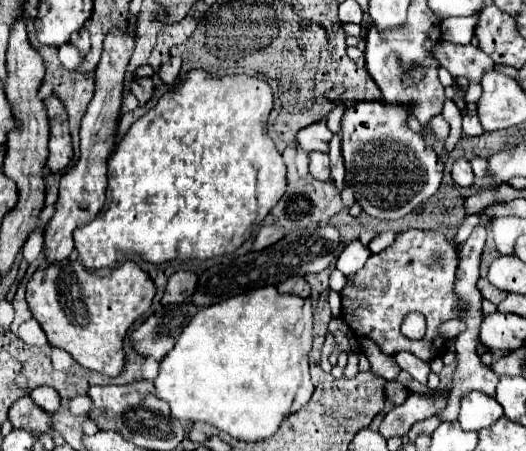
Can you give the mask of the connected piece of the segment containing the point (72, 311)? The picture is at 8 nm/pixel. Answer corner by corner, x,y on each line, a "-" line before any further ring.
65,259
35,271
27,285
27,303
49,343
71,353
79,365
109,377
123,373
123,341
129,327
151,307
153,297
155,285
151,277
131,261
107,275
93,275
81,263

